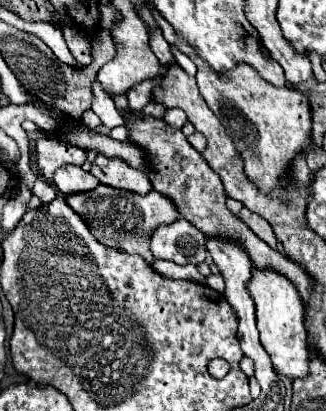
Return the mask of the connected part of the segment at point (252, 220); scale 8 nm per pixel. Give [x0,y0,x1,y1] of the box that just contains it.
[237,208,279,248]

